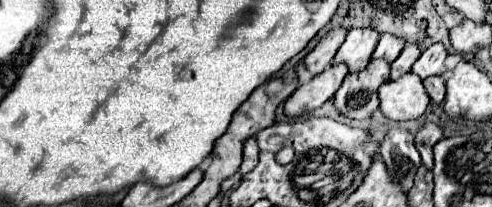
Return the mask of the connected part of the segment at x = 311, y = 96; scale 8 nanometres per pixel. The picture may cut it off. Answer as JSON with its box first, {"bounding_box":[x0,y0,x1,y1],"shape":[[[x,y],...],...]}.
{"bounding_box":[284,65,346,117],"shape":[[[330,65],[322,75],[316,75],[306,85],[300,85],[284,103],[286,117],[300,117],[308,111],[322,107],[328,99],[334,97],[336,89],[342,85],[346,75],[346,65]]]}

